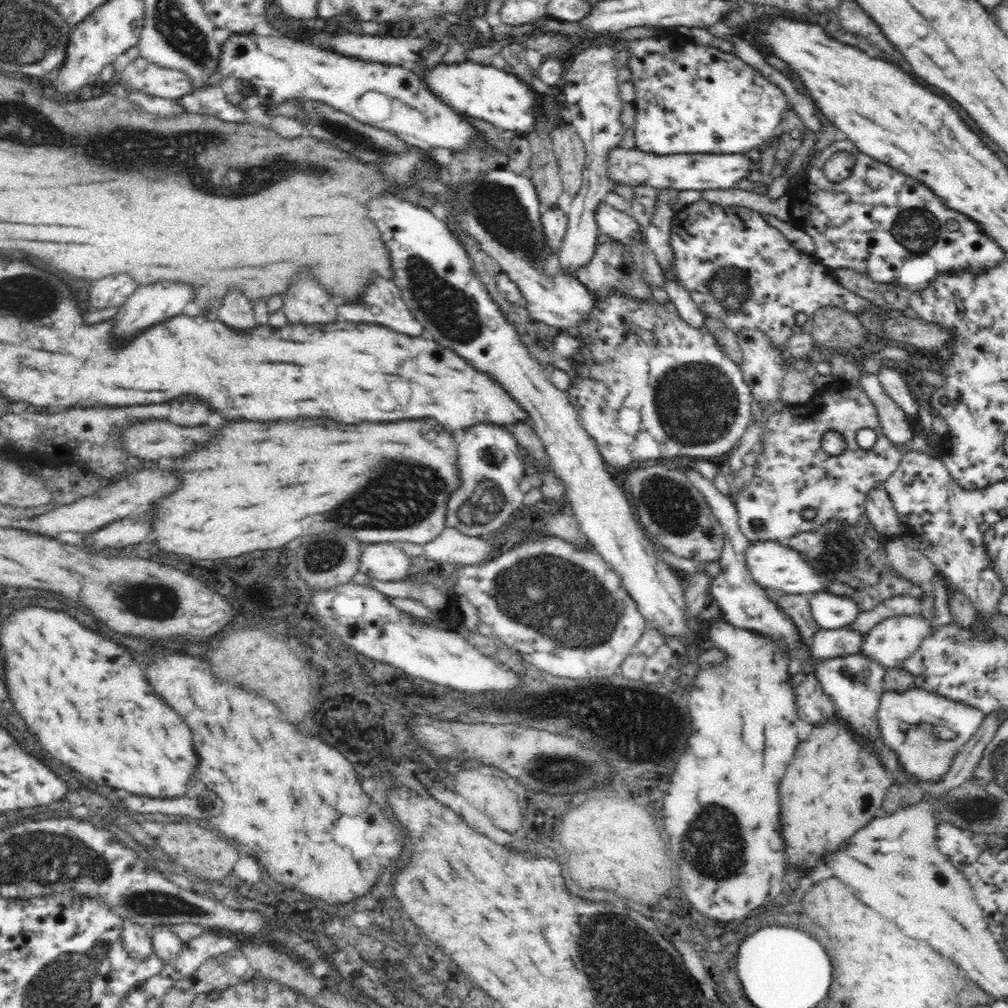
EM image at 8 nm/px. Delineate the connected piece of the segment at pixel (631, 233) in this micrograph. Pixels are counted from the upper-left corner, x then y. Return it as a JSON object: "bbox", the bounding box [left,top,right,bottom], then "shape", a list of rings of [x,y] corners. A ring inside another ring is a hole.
{"bbox":[595,200,644,246],"shape":[[[604,200],[596,207],[595,219],[599,230],[614,241],[628,246],[632,241],[644,237],[642,226],[629,211],[624,212],[607,204]]]}

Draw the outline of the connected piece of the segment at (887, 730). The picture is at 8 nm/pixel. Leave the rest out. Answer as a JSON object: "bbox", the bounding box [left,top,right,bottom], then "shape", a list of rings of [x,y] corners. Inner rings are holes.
{"bbox":[877,687,985,786],"shape":[[[915,687],[904,692],[884,691],[881,695],[877,722],[884,745],[896,754],[905,774],[923,780],[926,786],[944,778],[952,760],[976,734],[985,716],[973,706]]]}

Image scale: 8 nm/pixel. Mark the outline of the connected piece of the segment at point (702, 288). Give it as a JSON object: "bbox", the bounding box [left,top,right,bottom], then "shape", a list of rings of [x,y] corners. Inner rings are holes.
{"bbox":[670,200,871,353],"shape":[[[700,200],[698,203],[684,206],[680,211],[675,212],[673,224],[670,228],[670,245],[672,245],[672,256],[675,259],[675,262],[673,263],[674,279],[690,291],[690,296],[694,299],[695,304],[698,305],[698,308],[700,308],[702,313],[704,313],[705,318],[716,317],[724,322],[726,327],[735,332],[744,329],[758,329],[758,331],[762,331],[762,333],[769,338],[769,344],[774,345],[774,347],[782,353],[786,349],[786,344],[790,336],[794,333],[810,332],[813,316],[820,307],[837,306],[852,313],[859,313],[862,311],[869,312],[870,310],[871,302],[869,300],[866,300],[851,290],[844,288],[833,276],[833,270],[831,270],[831,268],[822,265],[822,261],[820,261],[820,259],[815,255],[806,255],[798,251],[796,247],[794,247],[793,244],[790,243],[782,233],[780,233],[780,230],[772,227],[770,223],[760,217],[759,212],[751,209],[729,206],[728,204],[717,206],[710,204],[705,200]],[[800,312],[808,316],[808,320],[806,320],[802,326],[796,324],[796,314],[800,314]]]}

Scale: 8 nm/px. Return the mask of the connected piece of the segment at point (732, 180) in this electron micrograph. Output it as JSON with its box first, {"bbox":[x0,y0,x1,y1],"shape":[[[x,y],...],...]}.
{"bbox":[608,148,752,192],"shape":[[[612,148],[608,154],[608,178],[618,184],[638,186],[647,184],[658,191],[676,190],[713,190],[720,188],[722,192],[733,189],[740,180],[752,170],[752,162],[746,154],[688,154],[672,156],[656,156],[634,148]]]}

